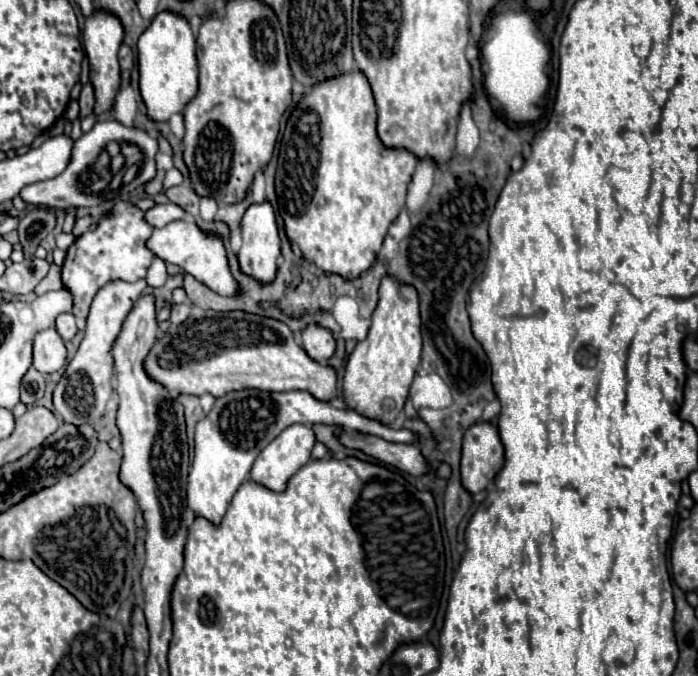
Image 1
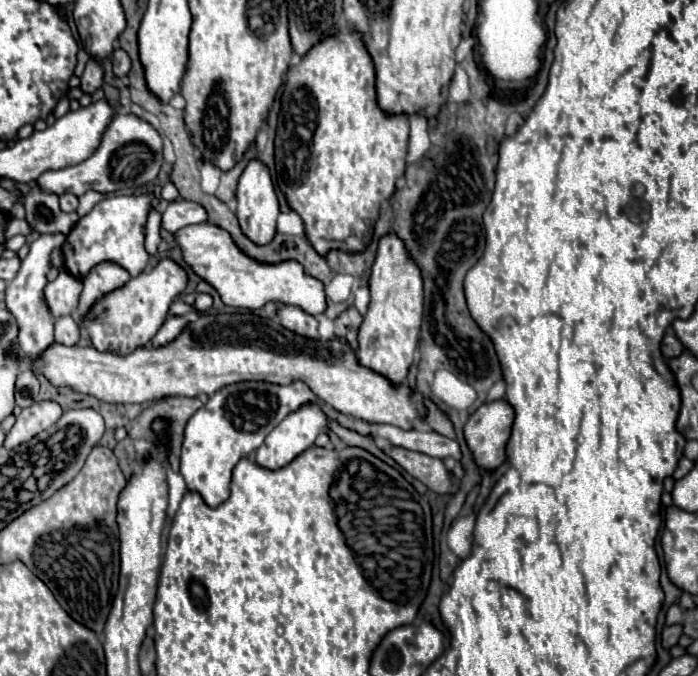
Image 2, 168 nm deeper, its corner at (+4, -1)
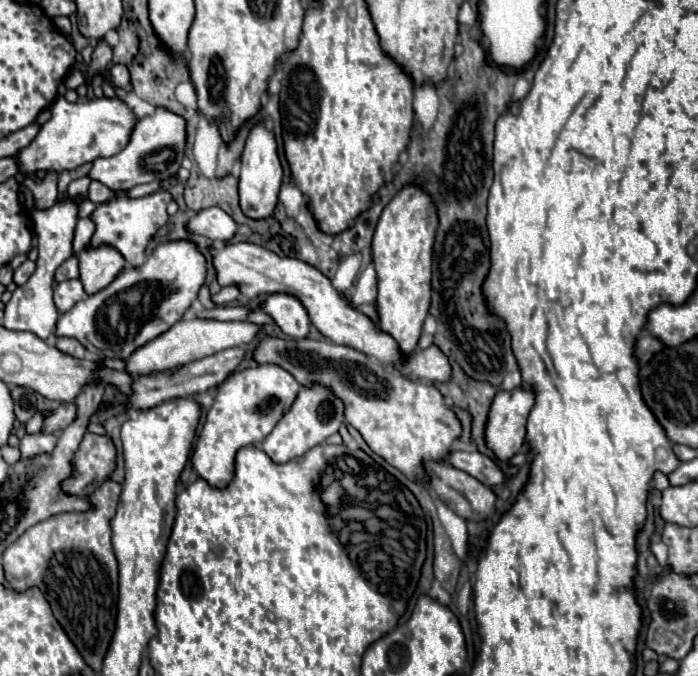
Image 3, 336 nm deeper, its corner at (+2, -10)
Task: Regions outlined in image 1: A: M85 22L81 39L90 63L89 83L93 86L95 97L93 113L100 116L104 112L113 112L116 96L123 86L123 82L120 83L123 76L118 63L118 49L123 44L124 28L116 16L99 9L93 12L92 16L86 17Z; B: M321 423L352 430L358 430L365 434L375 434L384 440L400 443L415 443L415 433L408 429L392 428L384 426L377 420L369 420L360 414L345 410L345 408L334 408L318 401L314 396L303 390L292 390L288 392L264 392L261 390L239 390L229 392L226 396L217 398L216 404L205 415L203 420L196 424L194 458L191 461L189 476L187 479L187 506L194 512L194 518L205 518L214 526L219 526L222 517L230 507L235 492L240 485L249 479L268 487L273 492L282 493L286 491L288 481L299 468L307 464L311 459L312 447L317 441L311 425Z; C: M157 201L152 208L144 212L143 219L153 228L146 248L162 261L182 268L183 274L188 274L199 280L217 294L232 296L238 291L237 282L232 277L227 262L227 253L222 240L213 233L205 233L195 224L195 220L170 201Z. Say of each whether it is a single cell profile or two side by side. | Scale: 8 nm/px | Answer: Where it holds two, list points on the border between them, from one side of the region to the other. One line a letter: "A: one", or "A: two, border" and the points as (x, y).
A: one
B: two, border (310, 425), (292, 423), (281, 431), (255, 457), (249, 472), (250, 478)
C: two, border (188, 217), (173, 219), (153, 229)

